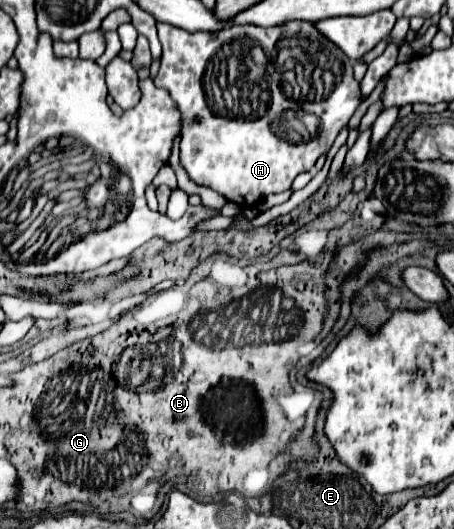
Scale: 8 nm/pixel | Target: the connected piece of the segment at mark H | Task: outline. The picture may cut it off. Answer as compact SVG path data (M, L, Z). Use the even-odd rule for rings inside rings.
M287 21L287 23L275 25L275 27L233 25L231 29L223 31L225 39L231 37L231 41L233 41L229 45L229 51L223 53L227 59L217 59L217 33L209 33L209 31L189 33L185 29L179 29L179 27L167 25L167 23L157 23L157 31L159 31L159 41L163 45L163 57L161 57L159 73L157 73L153 83L157 87L169 91L171 99L177 103L177 107L181 111L181 163L183 163L183 167L187 169L189 177L195 183L211 187L213 191L223 195L227 201L237 203L239 207L257 207L267 195L283 193L283 191L291 189L293 179L299 173L311 171L313 165L317 163L317 159L321 155L329 153L329 149L335 143L335 137L339 135L339 131L343 127L347 127L347 123L355 115L357 107L365 101L361 97L359 81L355 81L355 77L353 77L353 67L351 67L349 57L343 55L325 35L321 35L313 21ZM247 41L253 41L255 45L259 43L259 47L265 51L265 57L267 57L267 53L281 53L281 51L287 51L287 49L297 53L297 55L293 55L295 59L299 59L299 55L303 55L305 59L299 61L303 81L301 83L297 83L297 79L285 81L285 75L289 73L289 69L283 69L283 65L277 63L279 59L271 59L269 61L271 75L267 77L267 83L265 83L265 97L257 97L255 87L263 87L263 83L257 85L257 81L259 81L259 77L265 75L265 67L261 71L255 71L255 73L249 71L249 65L243 67L243 43L247 43ZM241 85L245 85L245 89L247 89L247 85L251 85L251 91L253 91L255 97L239 95L239 99L231 99L235 107L229 107L225 95L229 93L229 95L237 97ZM243 101L249 107L245 107L245 109L237 107ZM299 113L303 113L303 115L309 113L309 115L317 117L317 121L319 121L317 133L311 135L309 139L305 139L299 129L295 129L295 135L299 135L299 137L291 139L291 129L287 125L291 123L291 119L297 123Z

